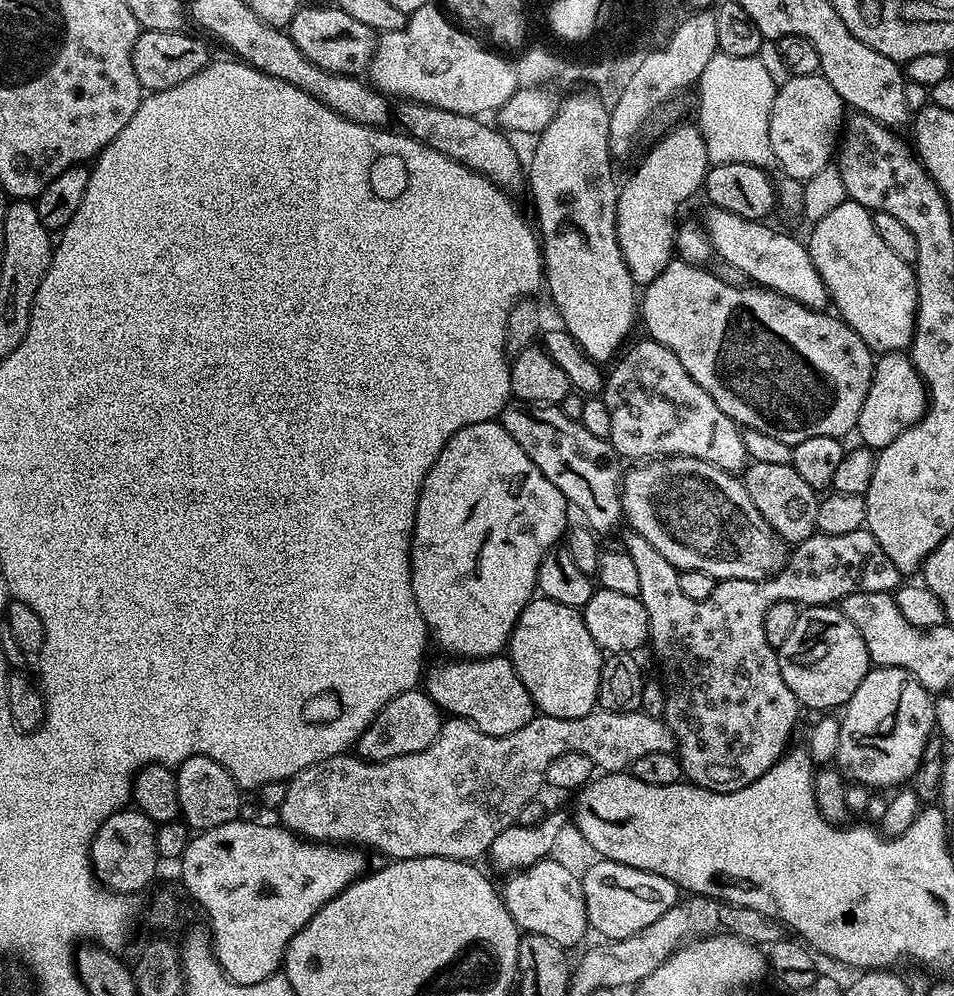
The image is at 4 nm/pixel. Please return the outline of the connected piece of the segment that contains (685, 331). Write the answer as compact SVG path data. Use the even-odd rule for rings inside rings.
M673 258L662 272L643 289L638 312L642 317L642 322L644 318L644 324L648 327L647 335L671 350L678 358L678 362L682 362L682 366L686 366L686 374L690 374L690 378L694 378L694 382L698 382L698 386L702 386L702 390L706 390L706 394L710 394L710 398L714 398L714 402L718 402L720 409L731 420L736 421L745 429L761 432L770 438L791 445L806 442L806 438L818 438L819 436L844 438L848 431L851 433L855 429L858 414L862 410L862 402L866 402L866 390L870 390L874 353L871 348L866 346L866 342L862 342L862 338L858 338L858 334L850 325L845 324L835 315L832 315L833 317L824 316L828 314L802 306L798 301L791 300L789 296L783 296L759 286L742 288L726 286L725 283L712 276L707 267L688 264L679 258ZM808 328L816 328L816 332L820 332L820 336L824 336L824 340L820 340L820 344L824 344L824 348L820 348L820 376L816 376L816 360L808 360Z

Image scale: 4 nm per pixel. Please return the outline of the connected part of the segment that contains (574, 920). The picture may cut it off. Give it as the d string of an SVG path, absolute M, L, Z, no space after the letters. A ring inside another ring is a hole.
M556 858L540 860L534 866L521 868L520 871L511 873L505 880L508 881L505 882L504 888L502 884L504 905L510 918L514 918L514 922L521 933L542 934L542 938L550 938L550 942L558 942L558 946L562 946L565 950L572 950L572 947L584 935L589 935L590 925L586 910L586 898L580 885L581 877L577 873L575 876L566 865L559 864Z

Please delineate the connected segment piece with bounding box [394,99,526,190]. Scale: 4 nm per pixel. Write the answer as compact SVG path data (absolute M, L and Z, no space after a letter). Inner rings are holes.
M401 99L395 105L394 120L407 135L446 154L446 158L482 174L499 188L513 190L512 188L518 187L519 184L521 187L525 179L526 172L522 167L522 160L520 164L520 156L516 153L515 146L508 141L511 139L499 127L491 123L483 124L485 121L481 117L463 116L454 110L442 110L438 106L430 106L417 100Z

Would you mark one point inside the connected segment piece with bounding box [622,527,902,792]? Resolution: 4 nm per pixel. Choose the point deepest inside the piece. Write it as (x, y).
(731, 713)

